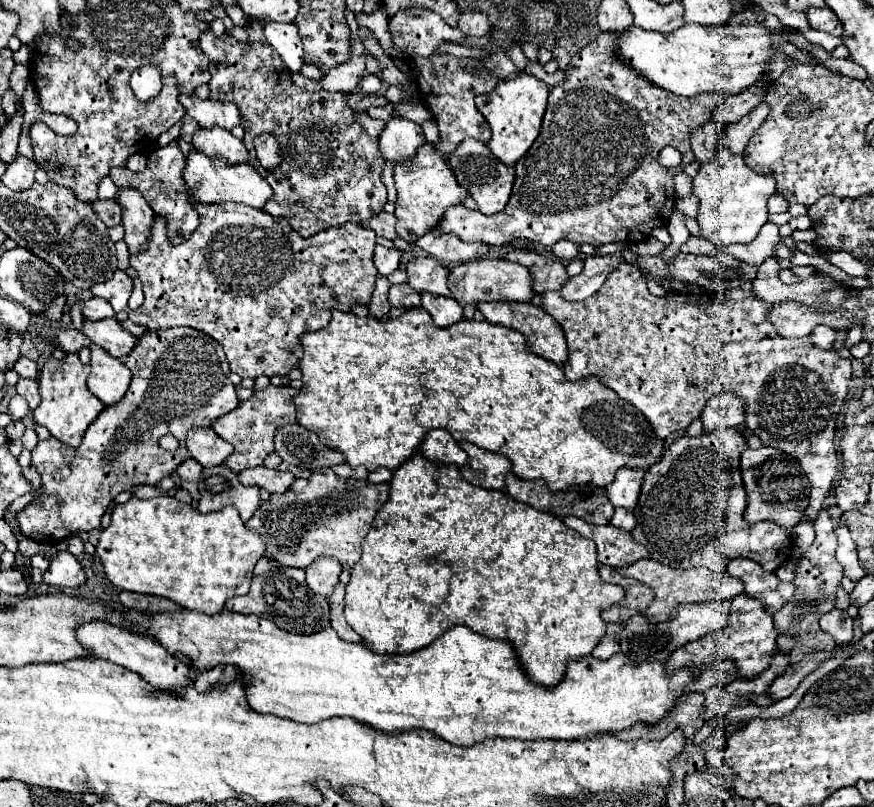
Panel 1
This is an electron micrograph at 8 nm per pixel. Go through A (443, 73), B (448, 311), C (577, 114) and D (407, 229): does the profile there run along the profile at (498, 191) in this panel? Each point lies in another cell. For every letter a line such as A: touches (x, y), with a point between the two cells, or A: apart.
A: touches (464, 140)
B: apart
C: touches (508, 198)
D: touches (455, 176)

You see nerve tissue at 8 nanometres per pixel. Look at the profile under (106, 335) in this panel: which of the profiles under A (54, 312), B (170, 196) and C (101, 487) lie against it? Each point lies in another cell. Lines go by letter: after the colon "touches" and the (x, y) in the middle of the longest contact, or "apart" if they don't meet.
A: apart
B: apart
C: touches (130, 351)

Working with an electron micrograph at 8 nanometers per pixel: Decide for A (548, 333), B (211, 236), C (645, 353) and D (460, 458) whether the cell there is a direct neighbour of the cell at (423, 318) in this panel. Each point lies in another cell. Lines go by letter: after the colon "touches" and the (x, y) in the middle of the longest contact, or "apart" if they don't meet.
A: touches (525, 341)
B: touches (316, 331)
C: touches (617, 395)
D: touches (438, 428)

